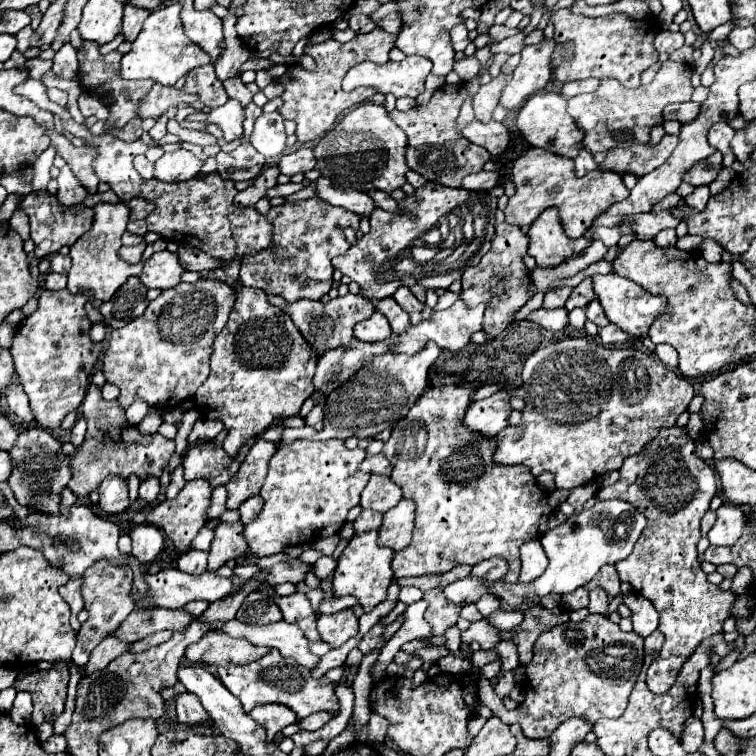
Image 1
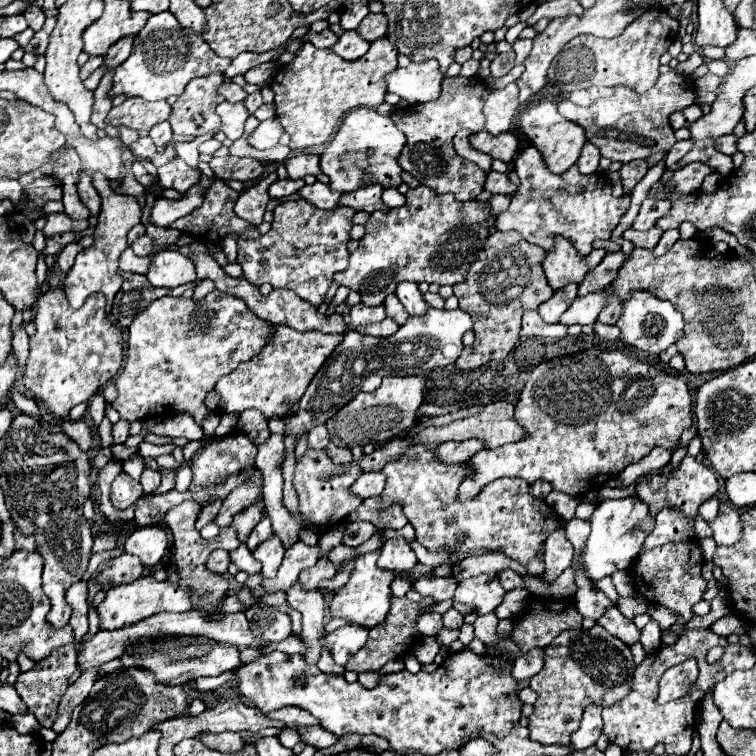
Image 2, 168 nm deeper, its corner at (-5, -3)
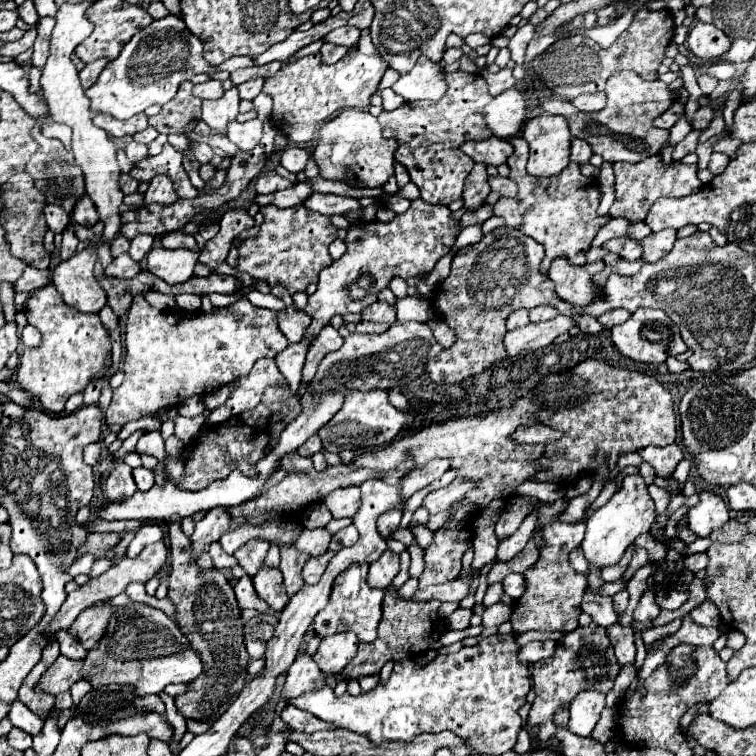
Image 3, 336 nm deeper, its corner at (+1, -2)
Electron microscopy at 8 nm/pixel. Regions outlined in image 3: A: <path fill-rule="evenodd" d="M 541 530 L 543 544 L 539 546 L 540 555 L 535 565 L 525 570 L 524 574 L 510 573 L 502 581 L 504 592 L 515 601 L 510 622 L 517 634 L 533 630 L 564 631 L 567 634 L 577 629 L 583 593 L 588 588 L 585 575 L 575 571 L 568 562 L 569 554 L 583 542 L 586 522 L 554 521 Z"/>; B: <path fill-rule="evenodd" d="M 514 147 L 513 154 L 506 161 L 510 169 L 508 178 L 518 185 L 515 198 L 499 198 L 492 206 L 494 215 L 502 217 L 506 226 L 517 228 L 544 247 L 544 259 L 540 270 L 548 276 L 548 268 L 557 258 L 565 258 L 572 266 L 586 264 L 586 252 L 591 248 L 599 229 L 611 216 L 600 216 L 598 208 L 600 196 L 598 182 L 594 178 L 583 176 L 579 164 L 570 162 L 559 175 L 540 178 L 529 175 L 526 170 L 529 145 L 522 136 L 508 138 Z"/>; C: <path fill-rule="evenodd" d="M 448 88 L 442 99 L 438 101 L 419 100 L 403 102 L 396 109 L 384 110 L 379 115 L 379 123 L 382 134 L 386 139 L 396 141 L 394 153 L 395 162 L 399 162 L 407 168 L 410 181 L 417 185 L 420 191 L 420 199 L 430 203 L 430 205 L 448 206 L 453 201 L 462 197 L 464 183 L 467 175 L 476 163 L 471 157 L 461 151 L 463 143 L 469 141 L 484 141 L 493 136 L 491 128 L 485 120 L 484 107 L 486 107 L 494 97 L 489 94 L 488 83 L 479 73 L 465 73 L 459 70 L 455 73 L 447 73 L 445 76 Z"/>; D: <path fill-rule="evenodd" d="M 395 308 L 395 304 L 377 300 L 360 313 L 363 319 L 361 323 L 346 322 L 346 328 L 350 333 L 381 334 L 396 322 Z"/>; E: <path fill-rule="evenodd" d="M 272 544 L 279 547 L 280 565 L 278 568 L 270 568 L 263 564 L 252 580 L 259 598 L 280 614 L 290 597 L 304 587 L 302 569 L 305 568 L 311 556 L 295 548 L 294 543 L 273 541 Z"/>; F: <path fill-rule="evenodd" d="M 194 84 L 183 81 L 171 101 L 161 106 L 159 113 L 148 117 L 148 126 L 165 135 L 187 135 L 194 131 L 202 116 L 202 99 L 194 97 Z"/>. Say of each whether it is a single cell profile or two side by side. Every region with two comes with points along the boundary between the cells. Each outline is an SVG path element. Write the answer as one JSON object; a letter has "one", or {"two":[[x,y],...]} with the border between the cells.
{"A":{"two":[[524,574],[525,589],[523,594],[515,601]]},"B":"one","C":"one","D":{"two":[[363,321],[382,321],[390,325]]},"E":{"two":[[278,568],[282,576],[286,595],[289,598]]},"F":"one"}

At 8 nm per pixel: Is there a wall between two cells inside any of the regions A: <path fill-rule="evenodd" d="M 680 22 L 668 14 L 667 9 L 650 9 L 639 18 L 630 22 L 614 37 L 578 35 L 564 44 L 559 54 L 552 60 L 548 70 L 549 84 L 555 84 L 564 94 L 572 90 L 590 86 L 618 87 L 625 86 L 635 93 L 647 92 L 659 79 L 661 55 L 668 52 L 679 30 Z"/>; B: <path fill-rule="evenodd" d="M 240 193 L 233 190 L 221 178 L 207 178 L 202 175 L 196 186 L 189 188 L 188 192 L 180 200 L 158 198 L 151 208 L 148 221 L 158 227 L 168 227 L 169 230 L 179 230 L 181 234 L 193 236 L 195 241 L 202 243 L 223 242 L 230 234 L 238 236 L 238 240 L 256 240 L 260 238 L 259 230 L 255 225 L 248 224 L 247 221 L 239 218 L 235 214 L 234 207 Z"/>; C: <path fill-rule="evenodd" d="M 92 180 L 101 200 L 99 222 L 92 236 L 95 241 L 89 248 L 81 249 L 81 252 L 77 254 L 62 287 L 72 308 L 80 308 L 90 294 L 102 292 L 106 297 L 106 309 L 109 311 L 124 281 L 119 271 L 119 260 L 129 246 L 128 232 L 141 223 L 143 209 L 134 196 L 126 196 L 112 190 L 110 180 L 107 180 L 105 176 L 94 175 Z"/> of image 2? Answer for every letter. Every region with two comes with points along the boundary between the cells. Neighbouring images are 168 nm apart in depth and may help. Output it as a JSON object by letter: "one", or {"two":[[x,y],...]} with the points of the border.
{"A":"one","B":{"two":[[214,178],[201,196],[201,202],[190,212],[177,218],[168,227]]},"C":"one"}

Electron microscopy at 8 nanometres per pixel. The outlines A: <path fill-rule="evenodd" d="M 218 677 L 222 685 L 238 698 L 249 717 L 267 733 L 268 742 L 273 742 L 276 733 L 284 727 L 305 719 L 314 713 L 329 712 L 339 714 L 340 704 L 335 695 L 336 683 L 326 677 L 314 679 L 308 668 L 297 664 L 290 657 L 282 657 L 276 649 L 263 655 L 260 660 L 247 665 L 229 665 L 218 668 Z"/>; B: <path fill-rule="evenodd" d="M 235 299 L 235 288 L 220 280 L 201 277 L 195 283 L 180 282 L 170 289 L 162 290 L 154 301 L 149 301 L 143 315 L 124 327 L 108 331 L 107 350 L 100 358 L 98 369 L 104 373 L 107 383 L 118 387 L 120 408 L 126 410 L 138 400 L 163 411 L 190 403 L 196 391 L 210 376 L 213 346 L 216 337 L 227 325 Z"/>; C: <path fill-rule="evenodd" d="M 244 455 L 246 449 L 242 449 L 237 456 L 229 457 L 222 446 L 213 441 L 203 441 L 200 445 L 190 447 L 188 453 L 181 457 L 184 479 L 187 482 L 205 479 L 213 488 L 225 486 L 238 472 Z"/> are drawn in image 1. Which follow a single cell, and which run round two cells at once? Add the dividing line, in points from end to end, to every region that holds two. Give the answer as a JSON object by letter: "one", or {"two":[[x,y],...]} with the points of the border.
{"A":{"two":[[250,713],[259,704],[280,703],[287,706],[298,719]]},"B":"one","C":"one"}

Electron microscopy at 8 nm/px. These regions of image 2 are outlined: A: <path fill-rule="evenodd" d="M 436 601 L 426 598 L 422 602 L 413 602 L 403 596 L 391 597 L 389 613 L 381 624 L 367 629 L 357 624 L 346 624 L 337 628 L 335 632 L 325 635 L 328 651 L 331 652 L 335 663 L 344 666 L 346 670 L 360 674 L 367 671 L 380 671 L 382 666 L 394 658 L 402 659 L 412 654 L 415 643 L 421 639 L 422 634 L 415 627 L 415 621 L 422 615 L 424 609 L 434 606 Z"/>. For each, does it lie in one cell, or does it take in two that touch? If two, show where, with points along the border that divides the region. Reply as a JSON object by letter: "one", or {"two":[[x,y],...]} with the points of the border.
{"A":{"two":[[369,629],[366,641],[344,665]]}}

